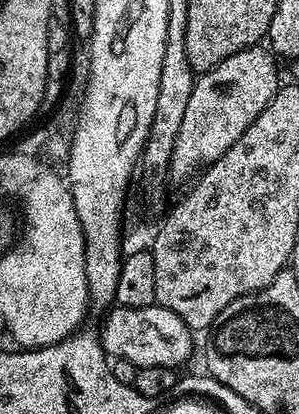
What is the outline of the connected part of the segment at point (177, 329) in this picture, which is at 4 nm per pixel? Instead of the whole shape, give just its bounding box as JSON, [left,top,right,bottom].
[99,304,194,369]

